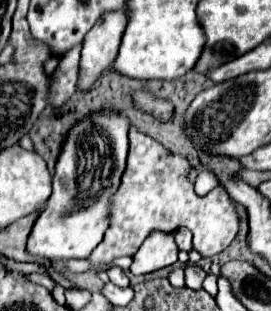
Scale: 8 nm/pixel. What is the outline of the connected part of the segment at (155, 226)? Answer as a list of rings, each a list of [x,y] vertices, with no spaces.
[[[130,126],[128,166],[122,176],[122,184],[112,198],[110,228],[92,252],[90,260],[94,264],[108,264],[120,256],[134,256],[150,232],[170,234],[180,226],[194,234],[194,250],[202,256],[214,256],[226,250],[240,228],[234,202],[222,186],[216,186],[206,196],[196,196],[188,174],[190,166],[186,158],[168,152],[160,142]]]

